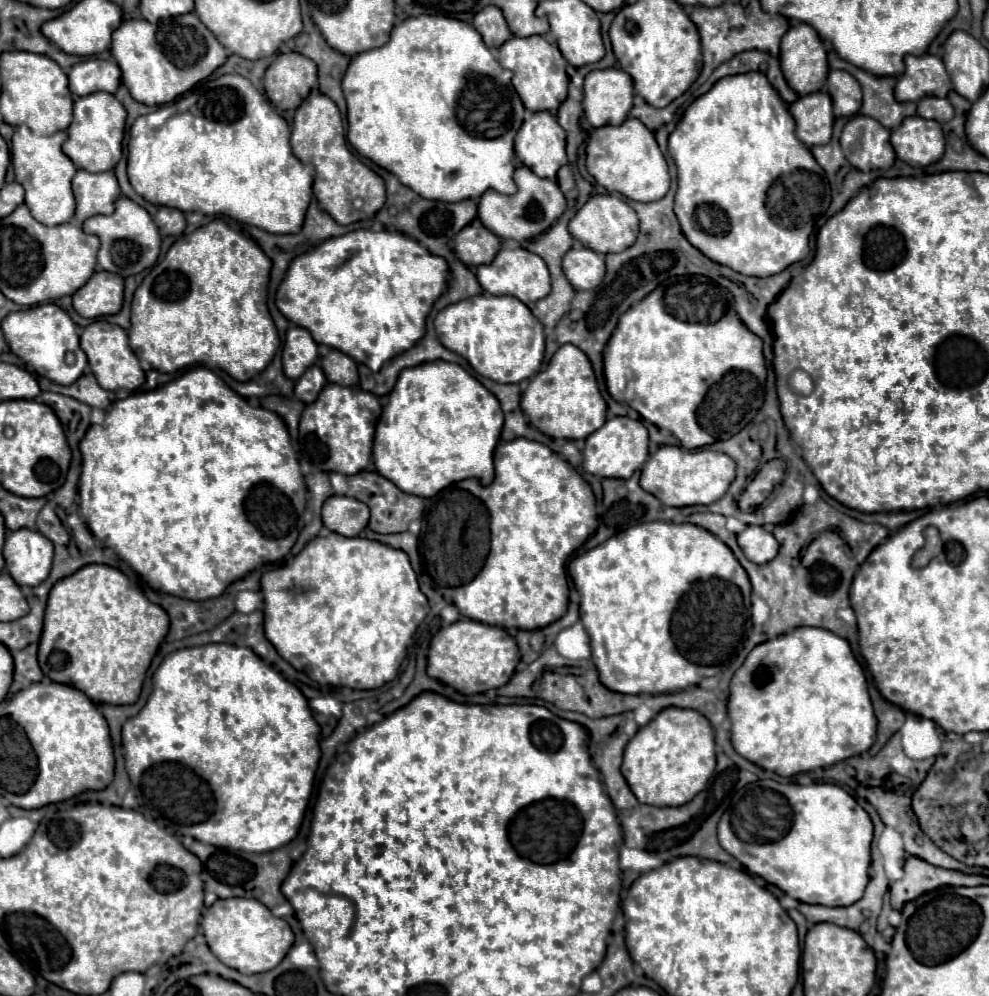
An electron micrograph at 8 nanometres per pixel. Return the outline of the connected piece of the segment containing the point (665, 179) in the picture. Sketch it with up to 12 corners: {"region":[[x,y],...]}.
{"region":[[634,117],[590,131],[586,169],[632,201],[670,189],[654,133]]}

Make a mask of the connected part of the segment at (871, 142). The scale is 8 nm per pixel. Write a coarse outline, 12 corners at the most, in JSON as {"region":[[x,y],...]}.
{"region":[[868,115],[842,129],[844,157],[860,171],[890,169],[890,131]]}

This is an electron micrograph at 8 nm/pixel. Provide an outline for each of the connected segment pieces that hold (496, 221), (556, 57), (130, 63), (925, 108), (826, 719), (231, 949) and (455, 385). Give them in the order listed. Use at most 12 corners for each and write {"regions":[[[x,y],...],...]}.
{"regions":[[[514,171],[518,191],[480,197],[478,219],[502,239],[534,239],[564,213],[556,181]],[[540,35],[512,37],[498,61],[530,111],[566,99],[566,61]],[[198,15],[112,33],[122,85],[164,105],[210,77],[226,49]],[[924,97],[918,115],[944,123],[954,117],[948,99]],[[846,639],[756,645],[730,741],[782,777],[868,751],[876,717]],[[218,899],[210,951],[244,975],[270,971],[294,933],[256,899]],[[402,369],[372,461],[404,493],[494,479],[504,415],[466,369]]]}

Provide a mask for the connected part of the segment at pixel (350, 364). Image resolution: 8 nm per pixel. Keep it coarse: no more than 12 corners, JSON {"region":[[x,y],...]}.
{"region":[[330,349],[320,367],[330,383],[358,385],[356,361]]}

